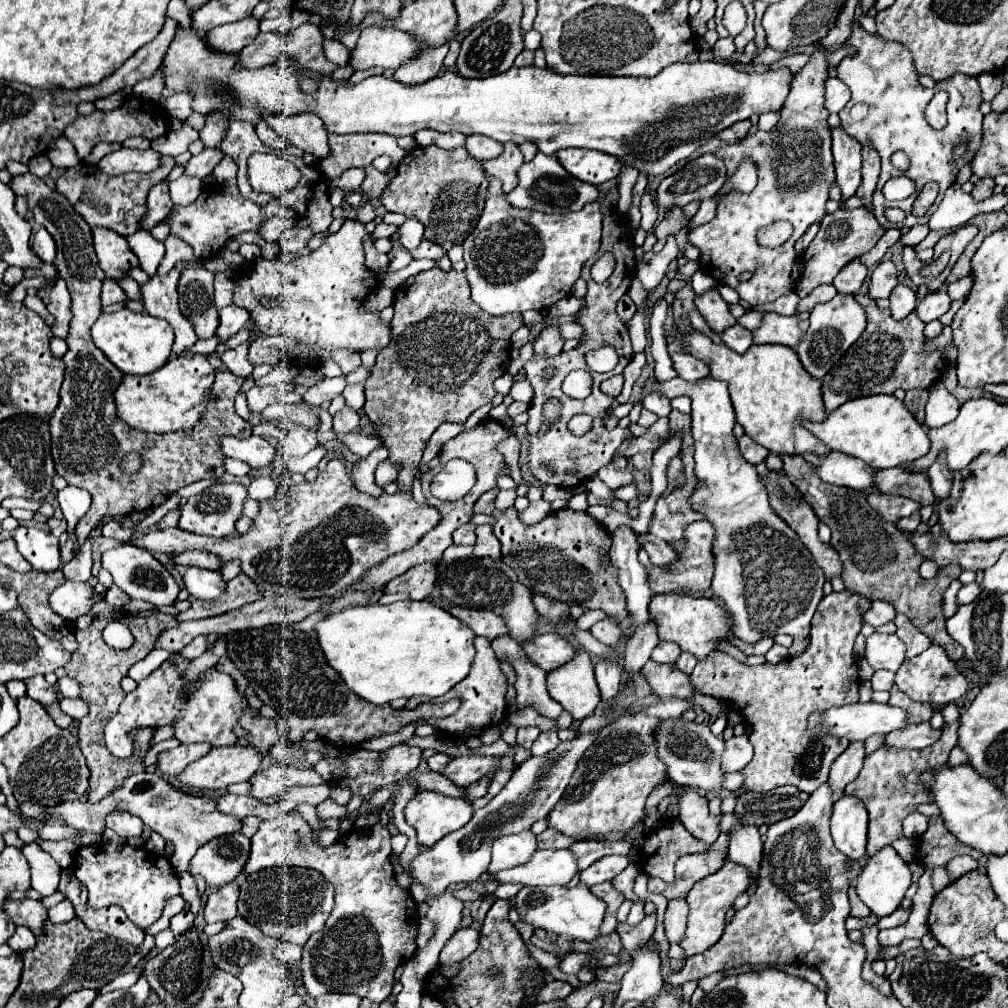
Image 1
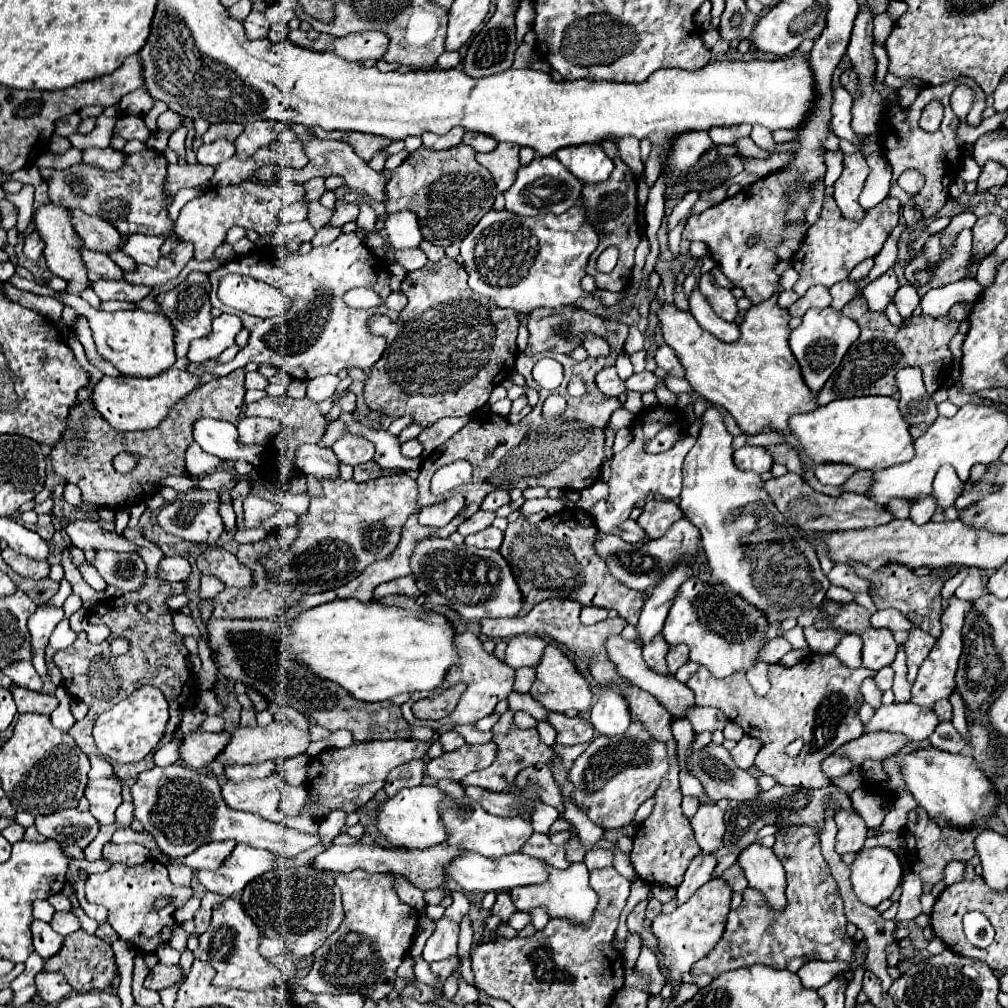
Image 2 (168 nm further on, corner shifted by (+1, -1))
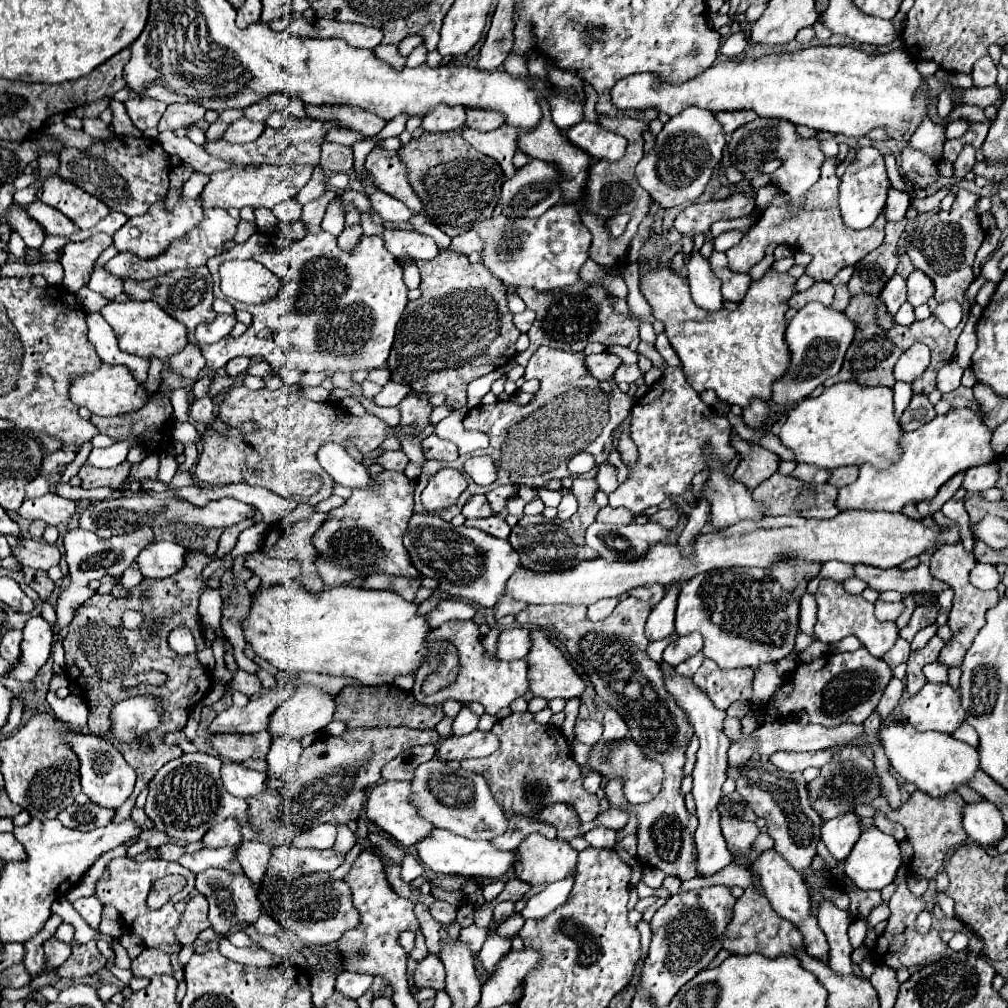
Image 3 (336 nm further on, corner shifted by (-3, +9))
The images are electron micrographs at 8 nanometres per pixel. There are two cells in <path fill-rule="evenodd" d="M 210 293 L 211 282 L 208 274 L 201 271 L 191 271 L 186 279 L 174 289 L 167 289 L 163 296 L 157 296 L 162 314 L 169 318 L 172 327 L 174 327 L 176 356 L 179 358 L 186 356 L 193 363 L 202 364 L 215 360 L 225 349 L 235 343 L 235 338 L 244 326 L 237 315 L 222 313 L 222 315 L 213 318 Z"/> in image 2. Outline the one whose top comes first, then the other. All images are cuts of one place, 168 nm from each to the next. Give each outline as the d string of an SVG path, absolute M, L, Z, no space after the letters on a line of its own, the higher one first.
M191 271L184 281L181 281L174 289L170 288L163 296L157 296L158 304L162 308L162 314L169 318L174 327L174 350L177 357L187 356L190 343L195 338L202 338L212 331L212 303L210 300L211 282L207 273Z
M222 313L213 318L212 331L202 338L195 338L191 341L187 353L187 359L193 363L215 360L228 347L235 343L235 338L243 329L240 317Z

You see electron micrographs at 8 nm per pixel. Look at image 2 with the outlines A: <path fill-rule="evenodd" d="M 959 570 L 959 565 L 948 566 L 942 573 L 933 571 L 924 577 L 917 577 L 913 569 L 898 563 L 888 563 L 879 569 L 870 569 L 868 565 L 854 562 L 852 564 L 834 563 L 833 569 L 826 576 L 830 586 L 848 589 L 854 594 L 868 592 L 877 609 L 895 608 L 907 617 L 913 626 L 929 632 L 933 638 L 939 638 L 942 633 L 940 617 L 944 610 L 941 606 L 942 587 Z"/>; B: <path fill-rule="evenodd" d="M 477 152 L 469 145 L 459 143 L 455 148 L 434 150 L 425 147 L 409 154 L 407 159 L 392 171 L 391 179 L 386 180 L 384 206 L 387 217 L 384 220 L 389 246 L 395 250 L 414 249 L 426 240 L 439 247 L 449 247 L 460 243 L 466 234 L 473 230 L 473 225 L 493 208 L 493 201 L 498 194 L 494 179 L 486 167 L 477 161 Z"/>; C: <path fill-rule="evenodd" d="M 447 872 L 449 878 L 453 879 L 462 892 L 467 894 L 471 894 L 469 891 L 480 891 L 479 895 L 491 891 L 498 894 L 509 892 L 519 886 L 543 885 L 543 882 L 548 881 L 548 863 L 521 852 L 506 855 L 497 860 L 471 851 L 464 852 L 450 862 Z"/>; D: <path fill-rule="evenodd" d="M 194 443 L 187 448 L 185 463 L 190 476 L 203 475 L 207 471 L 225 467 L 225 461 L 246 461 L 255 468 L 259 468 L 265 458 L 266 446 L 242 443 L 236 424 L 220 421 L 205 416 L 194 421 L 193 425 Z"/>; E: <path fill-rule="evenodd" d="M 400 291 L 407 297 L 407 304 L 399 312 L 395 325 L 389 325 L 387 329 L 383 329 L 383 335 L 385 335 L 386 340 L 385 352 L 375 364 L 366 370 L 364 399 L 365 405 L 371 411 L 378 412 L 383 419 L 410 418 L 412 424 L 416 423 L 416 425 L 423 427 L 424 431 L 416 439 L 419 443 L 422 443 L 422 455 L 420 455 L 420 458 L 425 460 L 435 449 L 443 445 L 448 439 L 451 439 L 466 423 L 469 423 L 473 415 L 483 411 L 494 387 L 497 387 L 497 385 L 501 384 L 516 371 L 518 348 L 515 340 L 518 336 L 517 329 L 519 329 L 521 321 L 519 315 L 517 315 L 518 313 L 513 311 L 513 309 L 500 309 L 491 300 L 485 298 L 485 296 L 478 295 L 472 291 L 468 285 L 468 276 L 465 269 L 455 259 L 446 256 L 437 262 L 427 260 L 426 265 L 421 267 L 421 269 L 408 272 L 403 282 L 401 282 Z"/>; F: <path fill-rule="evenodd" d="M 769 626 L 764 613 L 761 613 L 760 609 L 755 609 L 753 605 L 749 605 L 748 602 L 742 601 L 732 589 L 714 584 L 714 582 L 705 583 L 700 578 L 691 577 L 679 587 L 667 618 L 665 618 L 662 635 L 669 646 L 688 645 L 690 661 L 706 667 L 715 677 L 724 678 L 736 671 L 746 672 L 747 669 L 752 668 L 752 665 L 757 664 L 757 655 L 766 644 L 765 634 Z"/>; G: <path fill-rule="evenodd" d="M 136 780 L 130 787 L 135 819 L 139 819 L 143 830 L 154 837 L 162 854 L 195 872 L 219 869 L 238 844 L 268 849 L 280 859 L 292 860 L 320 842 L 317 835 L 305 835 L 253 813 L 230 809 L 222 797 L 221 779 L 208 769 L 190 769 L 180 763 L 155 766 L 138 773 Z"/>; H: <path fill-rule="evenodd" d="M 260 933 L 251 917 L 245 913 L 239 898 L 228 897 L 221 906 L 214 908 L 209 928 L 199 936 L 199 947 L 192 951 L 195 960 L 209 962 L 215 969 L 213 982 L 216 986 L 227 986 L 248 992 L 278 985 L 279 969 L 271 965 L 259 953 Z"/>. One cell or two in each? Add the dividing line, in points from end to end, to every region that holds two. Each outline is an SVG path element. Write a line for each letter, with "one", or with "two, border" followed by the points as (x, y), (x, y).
A: two, border (850, 564), (854, 570), (869, 582), (868, 592)
B: two, border (387, 214), (404, 209), (410, 210), (416, 216), (423, 240)
C: one
D: two, border (194, 442), (205, 451), (219, 456), (224, 461)
E: two, border (470, 417), (468, 415), (441, 417), (424, 430)
F: one
G: two, border (237, 844), (232, 839), (208, 842), (187, 855), (179, 856), (174, 860)
H: one

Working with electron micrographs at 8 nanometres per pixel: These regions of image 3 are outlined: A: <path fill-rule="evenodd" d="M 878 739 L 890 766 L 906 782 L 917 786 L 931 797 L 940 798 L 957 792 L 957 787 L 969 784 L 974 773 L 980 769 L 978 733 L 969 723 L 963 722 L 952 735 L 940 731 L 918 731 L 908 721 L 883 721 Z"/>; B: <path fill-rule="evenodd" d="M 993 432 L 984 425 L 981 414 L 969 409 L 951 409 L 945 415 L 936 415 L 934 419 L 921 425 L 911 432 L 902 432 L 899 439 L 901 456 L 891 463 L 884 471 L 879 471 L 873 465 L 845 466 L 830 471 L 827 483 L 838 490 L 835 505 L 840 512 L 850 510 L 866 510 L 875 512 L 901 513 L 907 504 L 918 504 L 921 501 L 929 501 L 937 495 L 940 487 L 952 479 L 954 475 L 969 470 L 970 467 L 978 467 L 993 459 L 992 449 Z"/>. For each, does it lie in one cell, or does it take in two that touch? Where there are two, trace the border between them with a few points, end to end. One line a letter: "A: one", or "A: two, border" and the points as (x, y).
A: two, border (951, 736), (964, 741), (977, 748)
B: two, border (859, 466), (857, 478), (837, 489)

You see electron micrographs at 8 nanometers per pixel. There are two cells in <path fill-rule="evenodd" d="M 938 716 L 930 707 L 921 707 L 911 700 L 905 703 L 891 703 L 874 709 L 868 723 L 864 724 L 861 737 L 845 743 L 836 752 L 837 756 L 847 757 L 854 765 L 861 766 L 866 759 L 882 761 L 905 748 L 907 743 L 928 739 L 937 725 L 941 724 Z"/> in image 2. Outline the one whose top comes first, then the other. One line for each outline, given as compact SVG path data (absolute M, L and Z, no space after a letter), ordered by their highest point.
M911 700L905 703L894 702L874 709L872 717L864 724L864 733L902 733L911 742L920 742L928 739L937 725L941 724L937 717L932 708L921 707Z
M877 731L864 733L861 737L845 743L836 752L837 756L847 757L854 765L861 766L866 759L882 761L893 756L910 743L909 737L902 733Z

